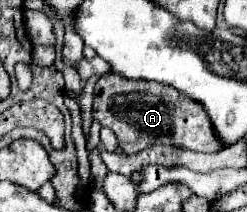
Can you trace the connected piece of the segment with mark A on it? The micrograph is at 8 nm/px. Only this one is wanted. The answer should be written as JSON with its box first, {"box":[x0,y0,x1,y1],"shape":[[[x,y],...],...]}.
{"box":[93,74,221,154],"shape":[[[105,74],[95,86],[93,116],[101,126],[113,130],[119,148],[123,148],[125,154],[137,154],[155,144],[171,144],[195,152],[221,150],[221,144],[215,140],[215,132],[211,132],[211,124],[203,108],[199,108],[199,104],[191,104],[191,100],[179,100],[175,90],[163,88],[163,84],[119,80],[115,74]]]}

